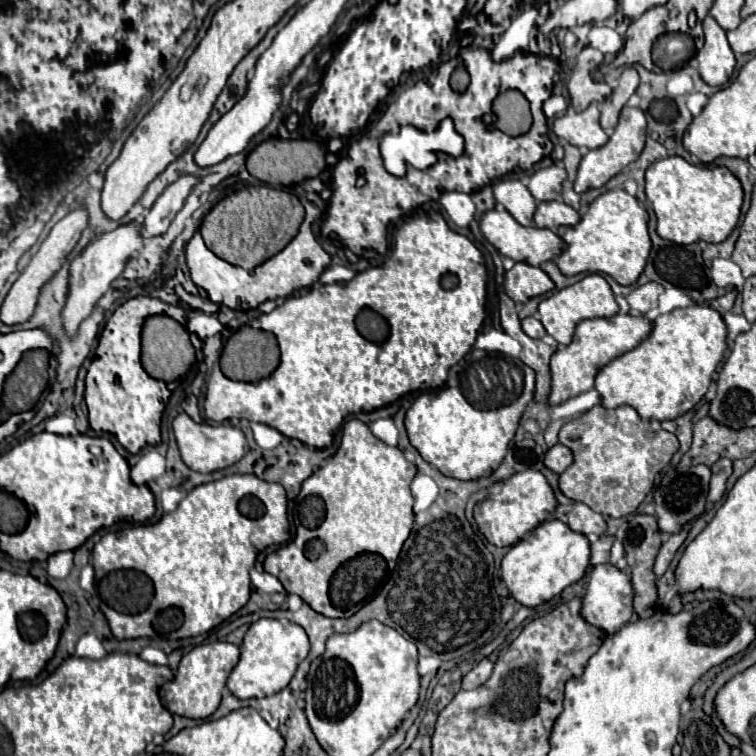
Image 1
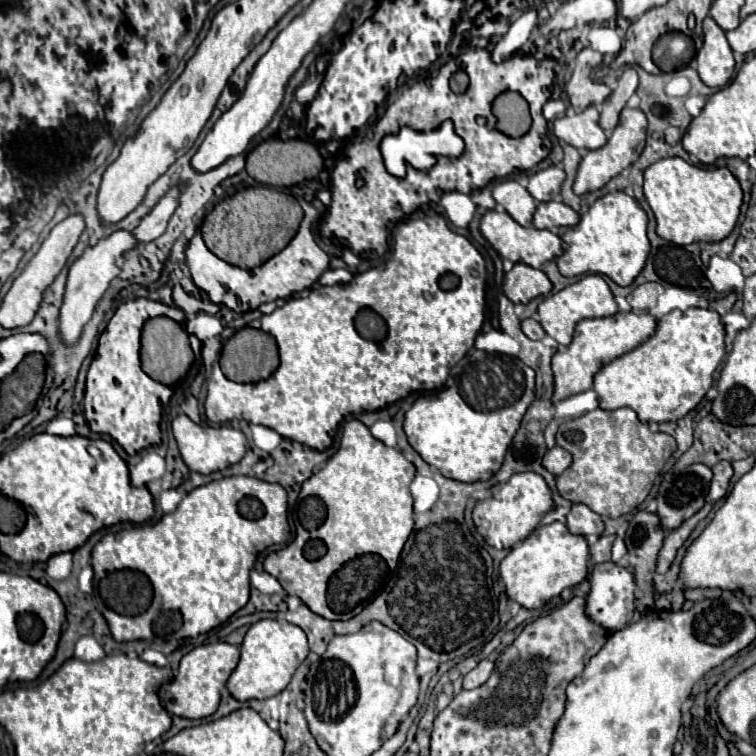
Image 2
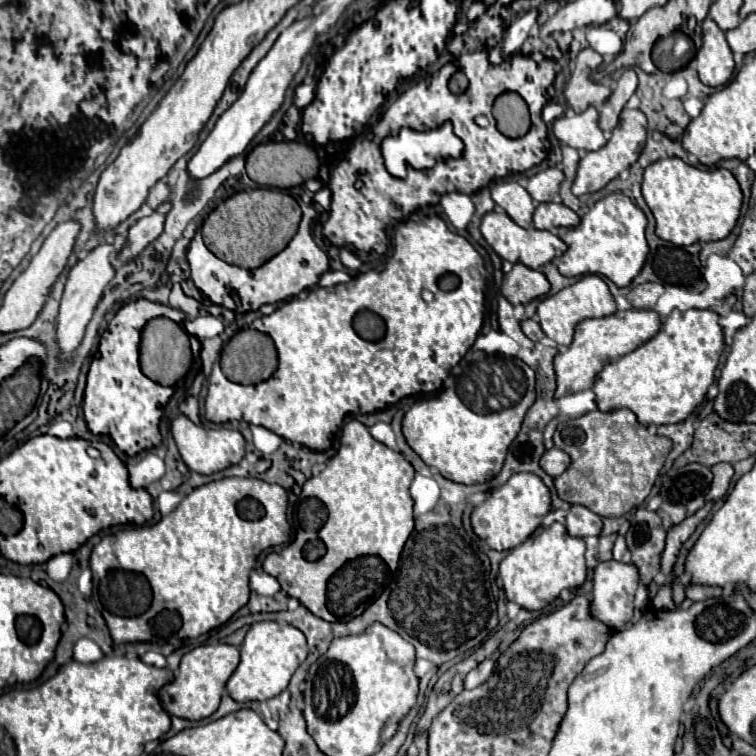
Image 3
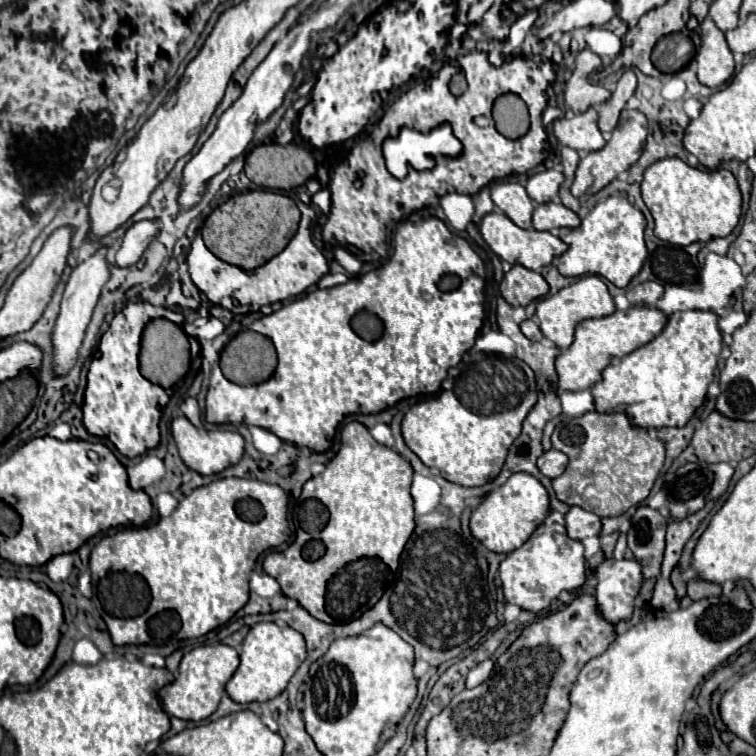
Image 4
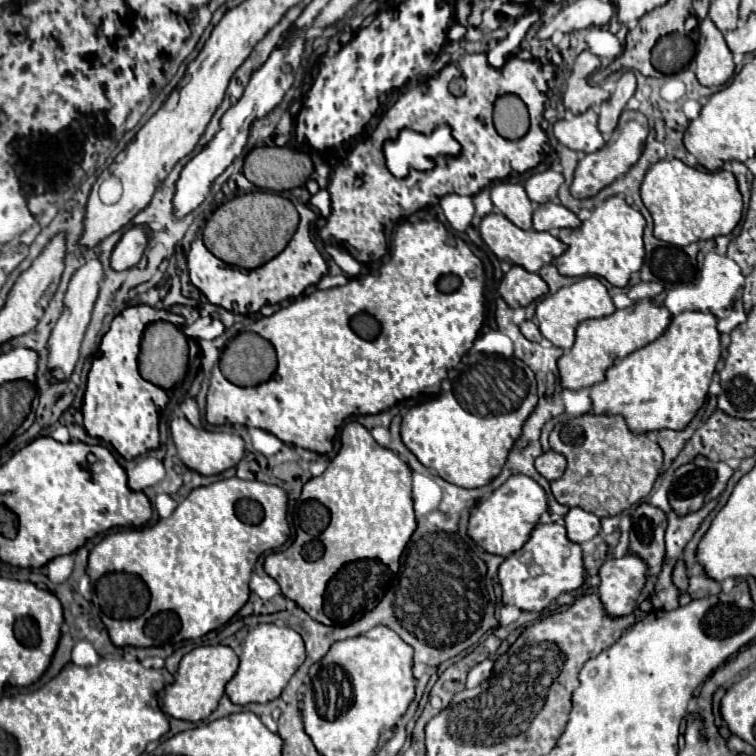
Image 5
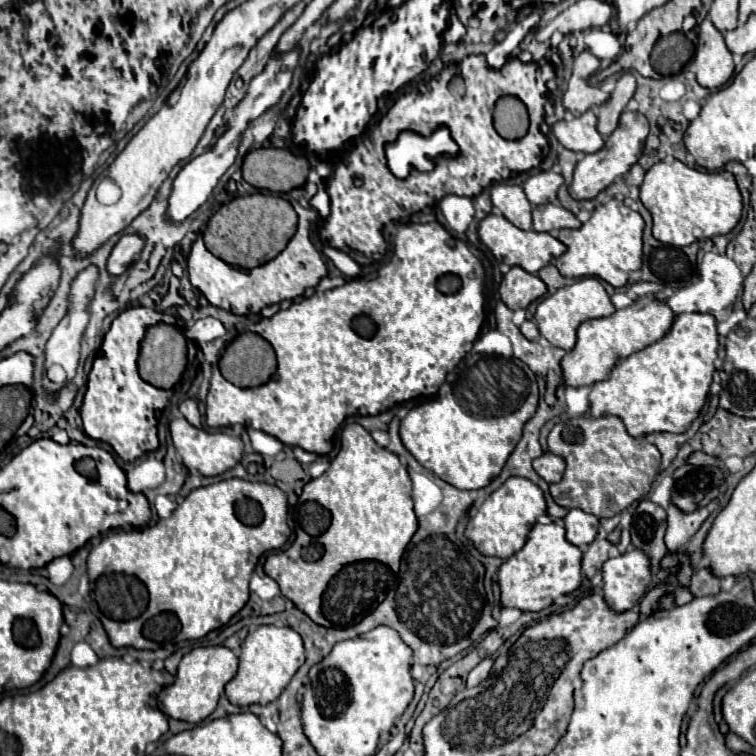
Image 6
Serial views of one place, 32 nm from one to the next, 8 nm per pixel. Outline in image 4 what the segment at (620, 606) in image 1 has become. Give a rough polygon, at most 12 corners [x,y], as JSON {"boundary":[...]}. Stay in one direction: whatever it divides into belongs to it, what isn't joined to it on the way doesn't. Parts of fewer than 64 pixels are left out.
{"boundary":[[604,560],[596,608],[618,624],[632,616],[642,586],[636,560]]}

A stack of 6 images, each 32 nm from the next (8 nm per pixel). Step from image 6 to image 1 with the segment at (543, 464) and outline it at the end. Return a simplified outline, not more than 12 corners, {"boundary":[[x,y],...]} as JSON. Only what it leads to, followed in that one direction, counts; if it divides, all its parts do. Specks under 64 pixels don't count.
{"boundary":[[564,444],[546,452],[544,464],[562,474],[572,464],[572,452]]}

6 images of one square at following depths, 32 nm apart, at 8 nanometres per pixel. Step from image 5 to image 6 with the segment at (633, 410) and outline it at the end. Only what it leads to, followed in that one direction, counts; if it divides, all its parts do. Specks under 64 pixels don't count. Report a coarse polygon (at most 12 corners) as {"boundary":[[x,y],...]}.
{"boundary":[[678,314],[590,390],[630,436],[684,432],[718,358],[712,314]]}

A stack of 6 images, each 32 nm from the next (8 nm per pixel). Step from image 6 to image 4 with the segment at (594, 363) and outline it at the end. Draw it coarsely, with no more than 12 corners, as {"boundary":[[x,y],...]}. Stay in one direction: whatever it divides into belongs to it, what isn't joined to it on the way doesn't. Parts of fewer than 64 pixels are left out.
{"boundary":[[648,306],[582,320],[556,358],[558,394],[590,388],[648,344],[666,314]]}

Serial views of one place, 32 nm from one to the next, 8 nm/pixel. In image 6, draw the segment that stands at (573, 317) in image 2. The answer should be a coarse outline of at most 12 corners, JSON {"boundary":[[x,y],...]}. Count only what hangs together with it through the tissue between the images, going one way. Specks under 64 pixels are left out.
{"boundary":[[580,278],[536,308],[540,334],[572,350],[584,320],[614,314],[598,278]]}

